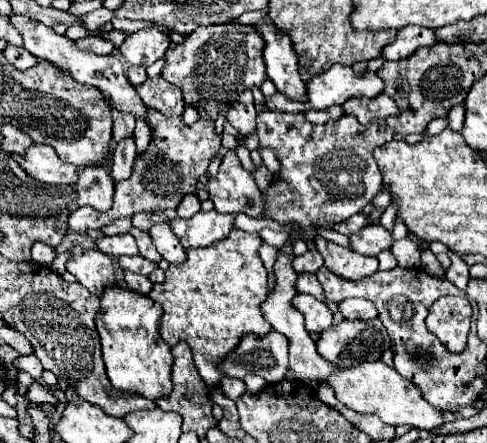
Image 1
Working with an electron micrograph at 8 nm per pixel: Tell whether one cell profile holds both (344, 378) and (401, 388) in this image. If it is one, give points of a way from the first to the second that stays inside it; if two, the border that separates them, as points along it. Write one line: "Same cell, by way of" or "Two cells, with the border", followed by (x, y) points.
Same cell, by way of (355, 376)

